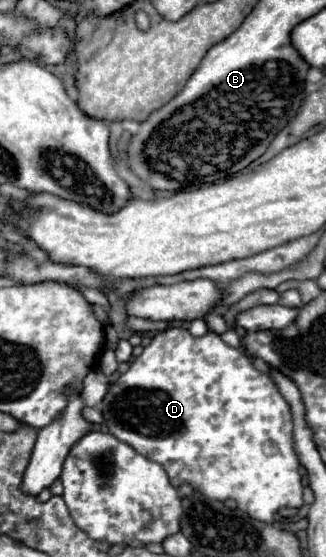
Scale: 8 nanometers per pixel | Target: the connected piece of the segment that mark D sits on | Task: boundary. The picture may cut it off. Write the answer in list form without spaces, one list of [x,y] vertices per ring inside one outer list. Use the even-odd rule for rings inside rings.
[[[182,327],[156,333],[128,371],[108,387],[102,417],[110,435],[160,463],[174,487],[188,483],[210,499],[234,499],[238,509],[264,523],[274,523],[280,507],[302,507],[300,461],[294,451],[290,405],[268,375],[260,373],[244,353],[226,345],[216,333],[194,337]]]

